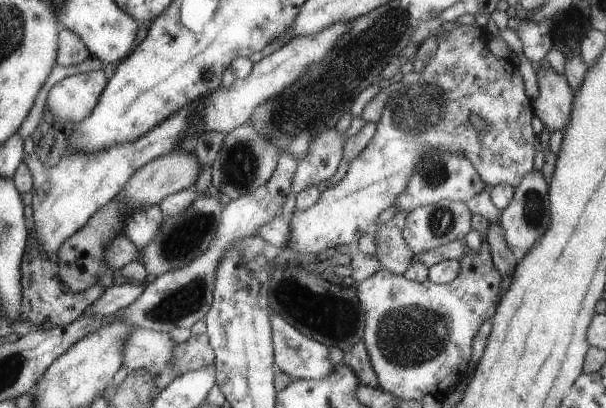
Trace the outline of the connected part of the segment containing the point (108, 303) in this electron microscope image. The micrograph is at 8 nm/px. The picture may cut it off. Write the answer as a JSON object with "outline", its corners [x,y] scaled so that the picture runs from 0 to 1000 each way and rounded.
{"outline":[[[210,691],[203,699],[185,699],[168,713],[168,723],[149,743],[137,767],[142,772],[158,772],[158,777],[175,777],[188,762],[219,743],[243,701],[239,694]]]}

